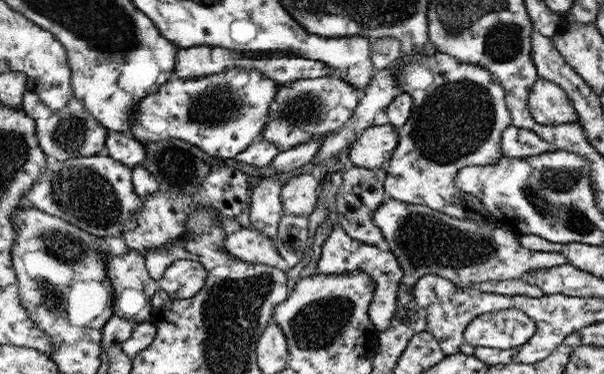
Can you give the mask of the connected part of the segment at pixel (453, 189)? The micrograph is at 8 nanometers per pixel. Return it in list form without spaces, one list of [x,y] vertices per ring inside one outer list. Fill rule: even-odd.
[[[441,52],[423,54],[421,58],[395,66],[394,79],[401,93],[413,98],[413,109],[405,125],[399,128],[398,148],[386,166],[385,188],[387,196],[405,203],[412,203],[445,212],[455,218],[469,218],[481,224],[494,225],[494,220],[475,196],[462,192],[455,186],[459,169],[469,165],[491,165],[503,157],[502,134],[513,123],[506,106],[506,89],[485,68],[462,63],[454,56]]]

